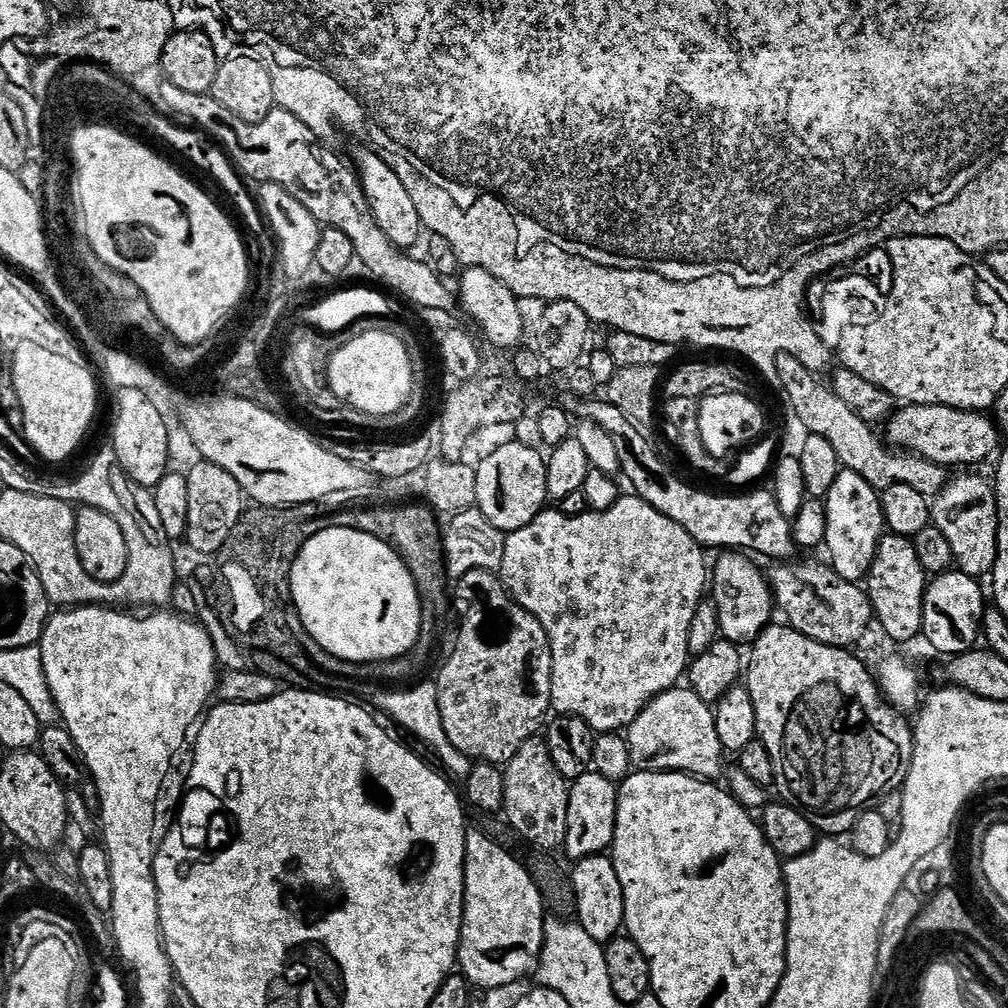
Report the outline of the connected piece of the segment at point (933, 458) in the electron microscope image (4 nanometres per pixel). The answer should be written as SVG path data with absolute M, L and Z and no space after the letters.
M941 404L903 405L887 419L885 439L891 447L945 468L974 464L999 449L999 429L986 417L983 413L960 411Z

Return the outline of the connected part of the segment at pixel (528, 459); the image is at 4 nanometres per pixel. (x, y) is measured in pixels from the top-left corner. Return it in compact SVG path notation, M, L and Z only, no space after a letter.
M510 442L494 449L480 465L475 465L474 468L474 504L479 515L496 532L500 531L500 534L507 534L526 526L546 508L545 467L545 457L539 451L520 443Z

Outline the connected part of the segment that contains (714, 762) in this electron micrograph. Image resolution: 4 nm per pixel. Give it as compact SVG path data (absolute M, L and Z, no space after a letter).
M687 686L668 688L662 694L653 697L627 725L626 743L631 767L641 772L687 772L697 778L716 778L712 776L719 777L722 772L722 745L716 734L713 713L709 705Z

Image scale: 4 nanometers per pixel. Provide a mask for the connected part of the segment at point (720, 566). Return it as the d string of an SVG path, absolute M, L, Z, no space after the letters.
M728 550L716 560L712 568L712 604L714 620L718 632L725 640L741 642L751 641L768 627L773 619L774 598L765 575L759 572L747 555L736 550Z

